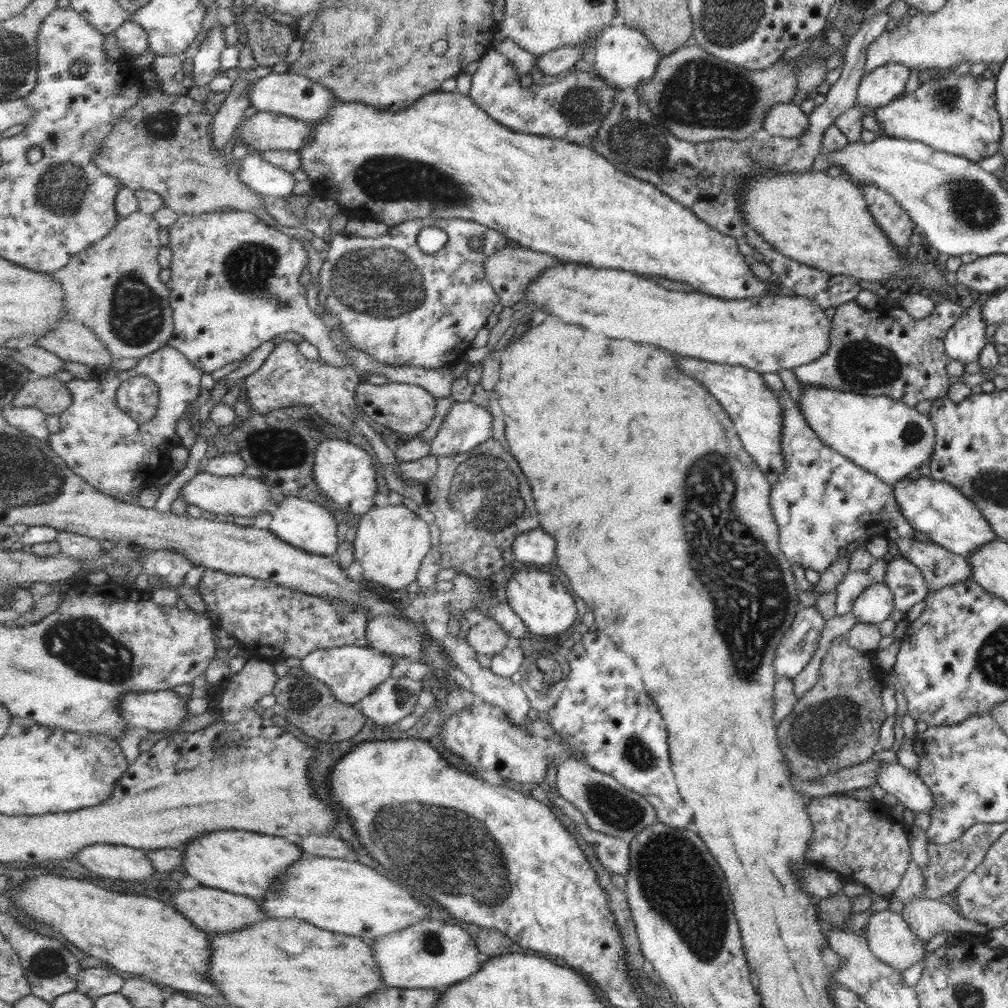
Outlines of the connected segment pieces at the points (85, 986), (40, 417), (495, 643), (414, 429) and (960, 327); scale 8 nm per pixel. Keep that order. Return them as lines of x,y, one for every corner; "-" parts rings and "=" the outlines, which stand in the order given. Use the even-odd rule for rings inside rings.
103,968
82,970
78,977
78,992
91,998
121,993
126,981
121,976
117,976
115,971
=
9,406
3,409
4,417
11,423
11,426
19,427
27,434
47,442
51,436
49,428
45,424
46,414
35,407
15,407
=
485,616
480,623
472,626
466,635
466,639
478,654
489,654
492,657
505,649
509,638
501,624
491,616
=
363,379
356,388
356,400
368,420
373,420
384,427
396,431
398,434
417,436
427,430
435,418
437,400
435,395
422,386
401,382
388,382
386,384
370,384
=
973,303
966,308
964,314
957,322
953,323
951,328
947,329
945,336
943,338
943,350
950,360
957,360
961,364
967,364
968,362
975,362
977,360
979,351
985,346
985,327
987,324
981,316
981,304

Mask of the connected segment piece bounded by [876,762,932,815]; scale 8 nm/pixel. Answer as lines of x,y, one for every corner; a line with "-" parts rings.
887,764
876,772
876,784
887,794
895,796
904,808
912,812
928,814
932,807
932,796
921,779
900,764

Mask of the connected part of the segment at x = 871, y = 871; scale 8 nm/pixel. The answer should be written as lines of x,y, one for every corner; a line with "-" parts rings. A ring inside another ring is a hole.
827,795
807,799
804,802
805,812
812,826
812,835
806,844
804,860
823,870
841,874
847,882
862,884
871,893
887,898
901,882
910,857
907,842
907,824
895,824
889,809
880,801
863,801
837,795

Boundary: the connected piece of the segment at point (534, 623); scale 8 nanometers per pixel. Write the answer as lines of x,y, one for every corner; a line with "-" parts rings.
520,570
509,582
507,589
508,603
523,619
531,635
543,634
554,636
569,630
577,620
577,604
563,582
549,572
527,572

